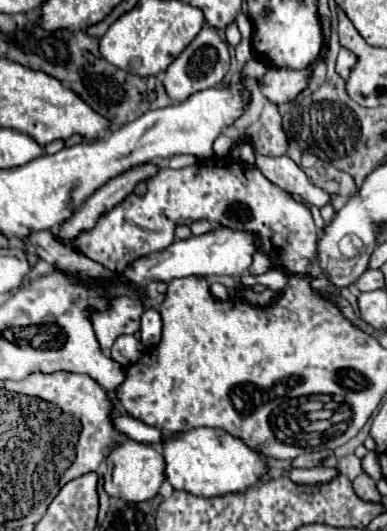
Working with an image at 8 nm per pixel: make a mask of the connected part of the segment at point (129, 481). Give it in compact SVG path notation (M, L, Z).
M126 438L110 450L108 458L112 464L112 474L104 478L104 490L108 496L128 502L144 502L158 494L158 488L164 482L164 458L158 448Z

